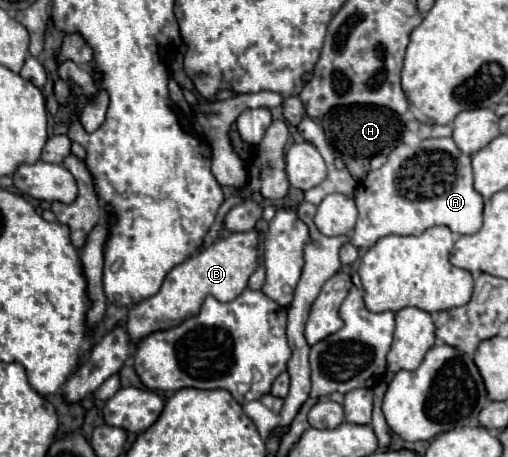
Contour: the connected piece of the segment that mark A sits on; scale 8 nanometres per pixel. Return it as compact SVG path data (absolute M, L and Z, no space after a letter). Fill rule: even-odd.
M452 138L422 140L414 148L398 144L388 162L360 182L356 206L358 222L352 232L356 248L370 248L390 234L418 236L432 226L448 226L454 234L476 234L482 228L482 196L472 186L470 156L462 154ZM446 158L450 160L442 170Z

